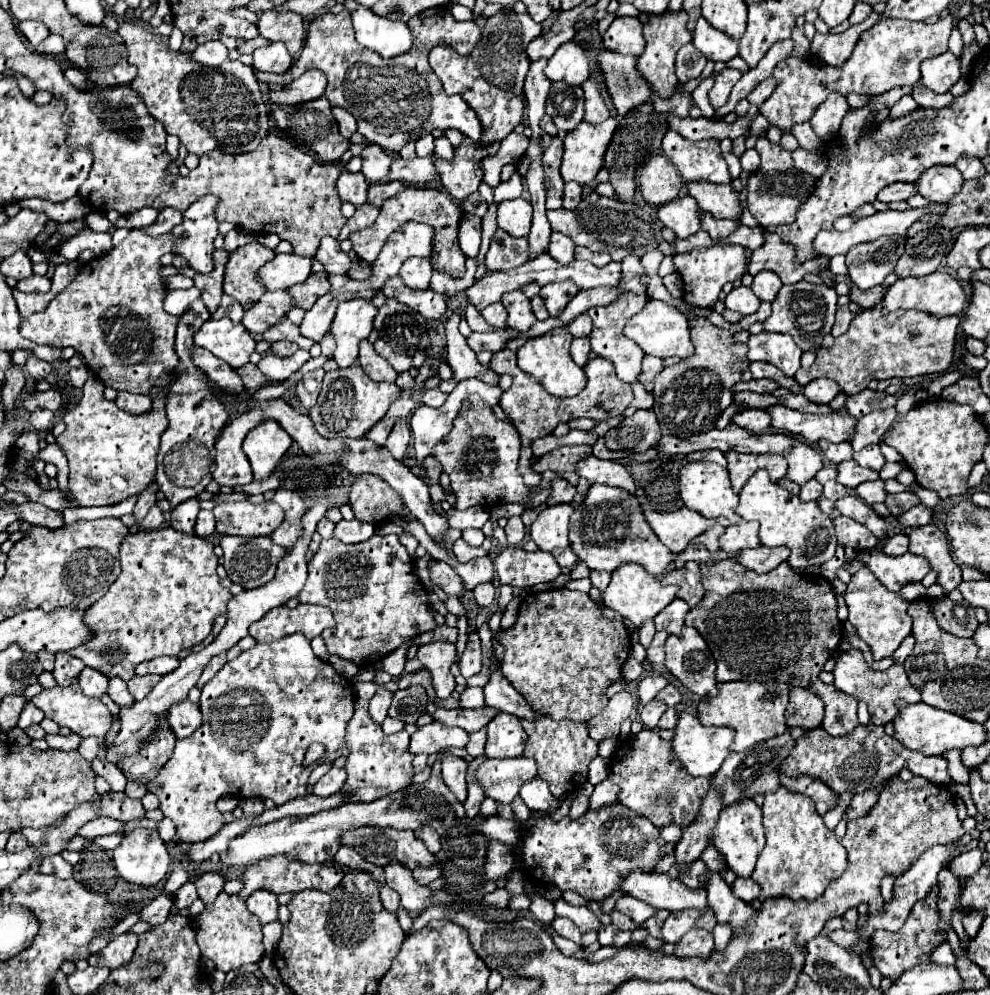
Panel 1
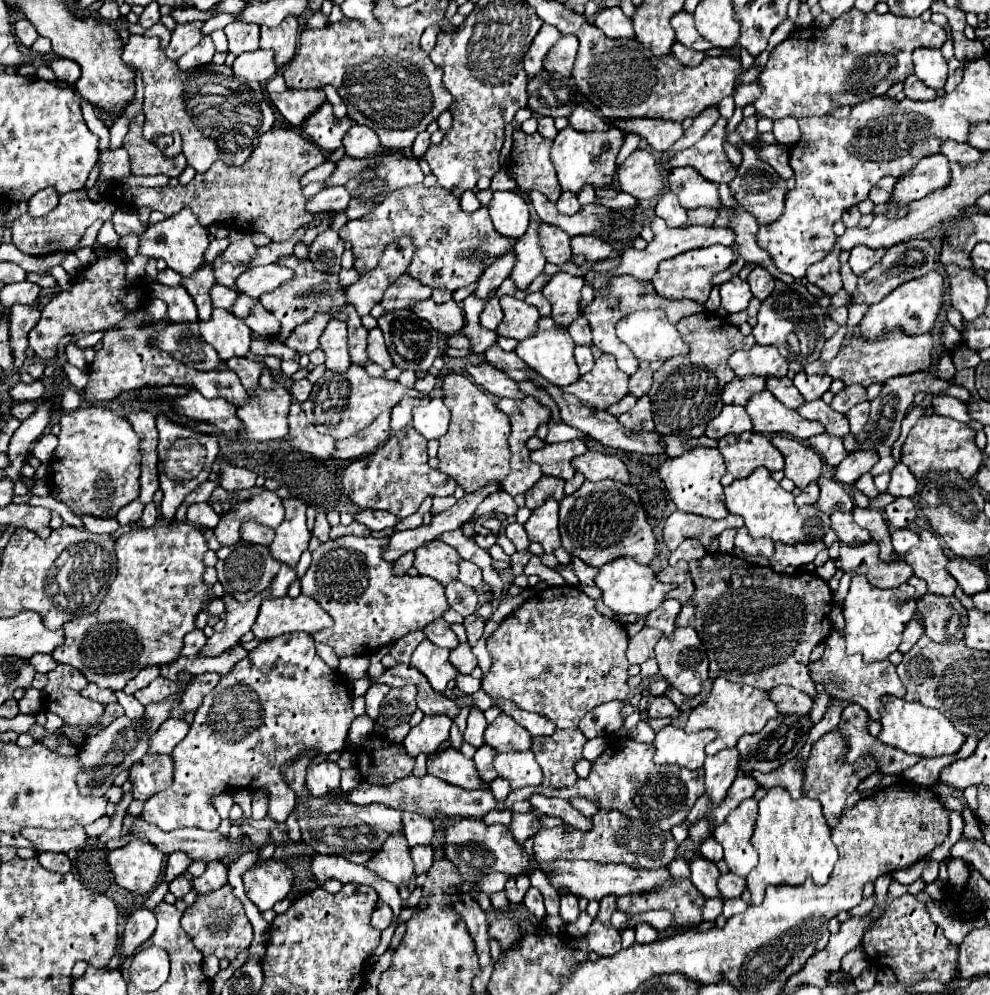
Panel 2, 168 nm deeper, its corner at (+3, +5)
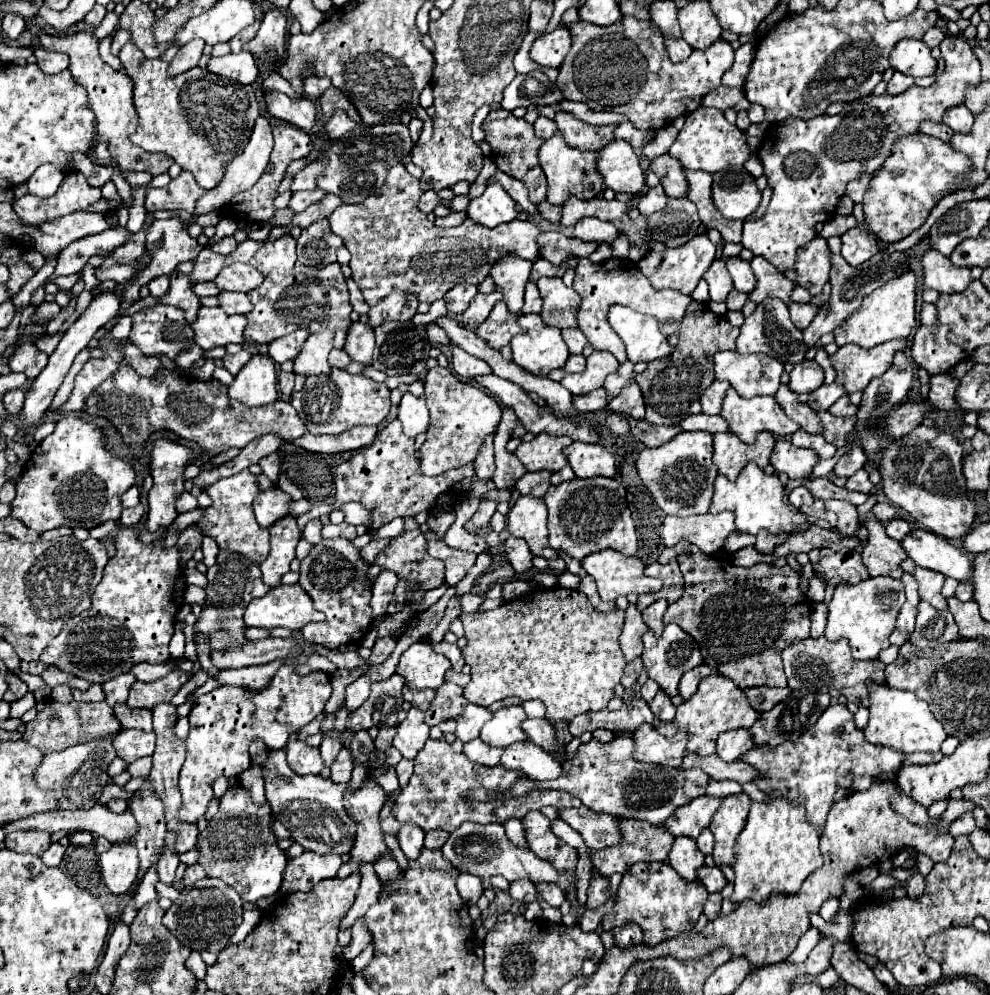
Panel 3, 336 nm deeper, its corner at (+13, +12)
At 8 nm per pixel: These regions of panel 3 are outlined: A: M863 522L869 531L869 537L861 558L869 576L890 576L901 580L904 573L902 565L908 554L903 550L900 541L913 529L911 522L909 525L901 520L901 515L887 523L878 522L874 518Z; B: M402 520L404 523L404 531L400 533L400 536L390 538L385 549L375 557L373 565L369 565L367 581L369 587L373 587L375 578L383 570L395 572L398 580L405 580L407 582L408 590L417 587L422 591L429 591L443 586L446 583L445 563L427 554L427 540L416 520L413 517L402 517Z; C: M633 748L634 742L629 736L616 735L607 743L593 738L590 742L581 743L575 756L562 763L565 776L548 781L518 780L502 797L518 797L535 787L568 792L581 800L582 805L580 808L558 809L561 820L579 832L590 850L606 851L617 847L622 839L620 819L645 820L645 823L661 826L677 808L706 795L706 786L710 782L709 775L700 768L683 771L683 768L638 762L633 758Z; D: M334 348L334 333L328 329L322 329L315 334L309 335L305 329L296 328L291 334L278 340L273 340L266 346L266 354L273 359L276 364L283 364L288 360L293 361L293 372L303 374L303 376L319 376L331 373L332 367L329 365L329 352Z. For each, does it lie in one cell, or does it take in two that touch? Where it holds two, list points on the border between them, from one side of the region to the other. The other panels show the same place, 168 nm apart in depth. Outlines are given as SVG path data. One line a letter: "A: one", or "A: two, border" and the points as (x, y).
A: two, border (884, 523), (885, 532), (899, 541)
B: one
C: two, border (581, 805), (595, 811), (616, 815), (620, 818)
D: two, border (309, 335), (301, 348), (292, 360)

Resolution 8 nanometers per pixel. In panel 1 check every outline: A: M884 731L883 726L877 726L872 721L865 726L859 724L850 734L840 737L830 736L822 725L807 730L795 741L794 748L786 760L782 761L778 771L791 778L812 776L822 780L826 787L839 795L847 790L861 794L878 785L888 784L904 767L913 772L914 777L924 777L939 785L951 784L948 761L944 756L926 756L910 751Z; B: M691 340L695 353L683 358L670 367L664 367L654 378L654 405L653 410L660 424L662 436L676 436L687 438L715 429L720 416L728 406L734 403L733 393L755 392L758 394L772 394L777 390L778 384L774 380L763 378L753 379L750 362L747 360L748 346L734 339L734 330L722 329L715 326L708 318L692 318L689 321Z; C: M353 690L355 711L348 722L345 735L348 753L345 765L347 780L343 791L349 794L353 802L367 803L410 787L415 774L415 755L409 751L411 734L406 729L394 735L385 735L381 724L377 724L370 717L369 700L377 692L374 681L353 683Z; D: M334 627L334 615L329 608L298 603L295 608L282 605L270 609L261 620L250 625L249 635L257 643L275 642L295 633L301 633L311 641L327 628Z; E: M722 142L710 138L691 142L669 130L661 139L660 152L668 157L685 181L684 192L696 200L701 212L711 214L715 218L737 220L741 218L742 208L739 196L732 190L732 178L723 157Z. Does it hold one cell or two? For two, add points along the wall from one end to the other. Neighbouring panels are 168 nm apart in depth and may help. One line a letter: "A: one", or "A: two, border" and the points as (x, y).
A: one
B: two, border (752, 379), (738, 381), (731, 388), (732, 393)
C: one
D: one
E: two, border (685, 183), (691, 180), (704, 179), (714, 183), (729, 184)

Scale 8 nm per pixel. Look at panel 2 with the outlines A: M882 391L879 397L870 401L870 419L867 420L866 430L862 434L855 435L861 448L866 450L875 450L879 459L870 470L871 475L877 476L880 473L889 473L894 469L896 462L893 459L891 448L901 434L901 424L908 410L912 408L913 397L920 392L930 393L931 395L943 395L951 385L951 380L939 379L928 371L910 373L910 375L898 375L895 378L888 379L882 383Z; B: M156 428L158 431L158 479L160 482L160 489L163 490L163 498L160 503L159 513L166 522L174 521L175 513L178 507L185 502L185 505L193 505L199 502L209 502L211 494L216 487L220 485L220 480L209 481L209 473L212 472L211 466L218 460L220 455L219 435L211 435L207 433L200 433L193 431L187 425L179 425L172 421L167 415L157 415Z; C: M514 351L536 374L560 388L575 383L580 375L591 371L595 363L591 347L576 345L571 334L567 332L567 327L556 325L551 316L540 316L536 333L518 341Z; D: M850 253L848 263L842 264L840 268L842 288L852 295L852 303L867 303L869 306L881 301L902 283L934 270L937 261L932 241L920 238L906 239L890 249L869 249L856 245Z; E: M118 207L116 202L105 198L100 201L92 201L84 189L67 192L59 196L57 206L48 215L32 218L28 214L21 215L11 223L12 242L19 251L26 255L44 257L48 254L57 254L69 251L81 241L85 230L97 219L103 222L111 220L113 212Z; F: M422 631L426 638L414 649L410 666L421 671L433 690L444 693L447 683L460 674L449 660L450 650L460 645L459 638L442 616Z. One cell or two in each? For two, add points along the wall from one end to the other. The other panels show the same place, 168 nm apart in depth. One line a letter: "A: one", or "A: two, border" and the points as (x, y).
A: one
B: two, border (207, 480), (205, 479), (192, 490), (183, 499), (184, 501)
C: two, border (576, 345), (573, 350), (573, 356), (580, 374)
D: two, border (886, 249), (885, 254), (880, 260), (862, 275), (857, 275), (848, 263)
E: one
F: two, border (426, 638), (434, 644), (450, 649)

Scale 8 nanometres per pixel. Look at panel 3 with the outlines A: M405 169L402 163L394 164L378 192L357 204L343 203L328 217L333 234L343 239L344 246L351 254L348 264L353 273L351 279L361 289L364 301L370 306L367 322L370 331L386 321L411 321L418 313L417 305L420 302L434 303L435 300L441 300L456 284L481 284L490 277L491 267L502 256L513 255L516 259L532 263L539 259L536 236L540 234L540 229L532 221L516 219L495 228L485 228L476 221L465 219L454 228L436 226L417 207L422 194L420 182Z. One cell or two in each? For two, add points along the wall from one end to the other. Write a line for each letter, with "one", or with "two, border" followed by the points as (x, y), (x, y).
A: two, border (419, 303), (413, 294), (393, 290), (370, 307)

